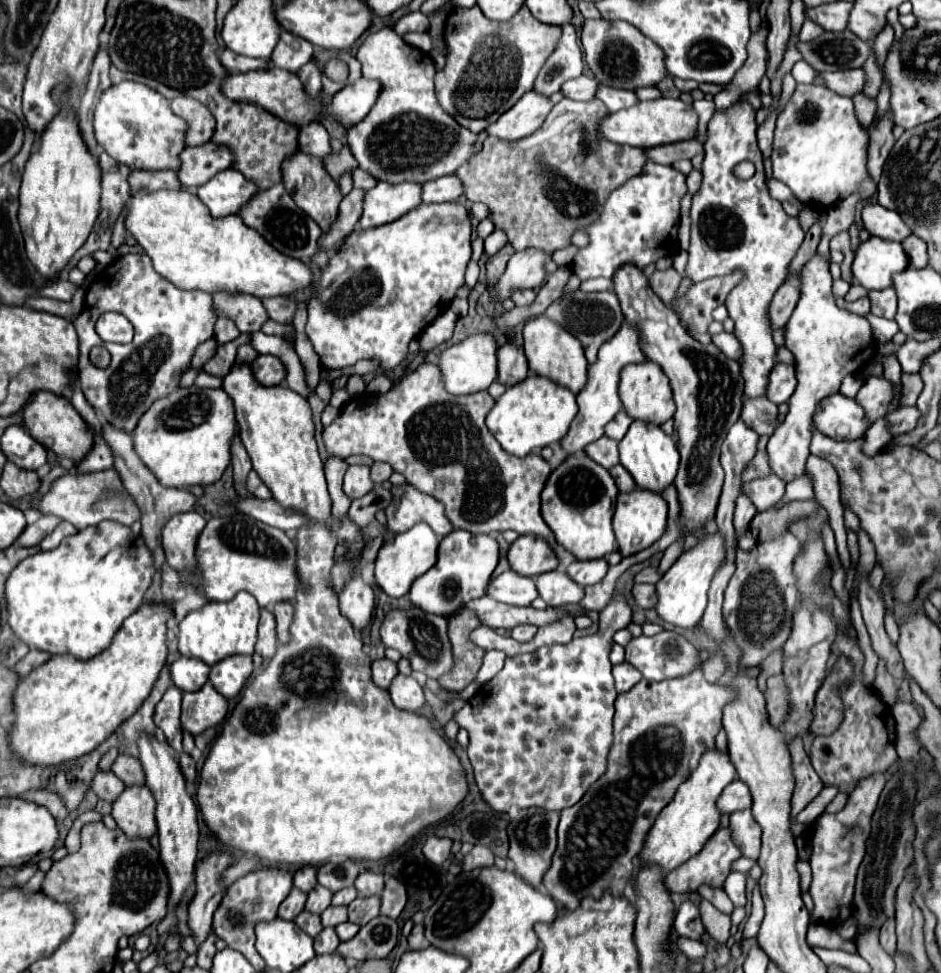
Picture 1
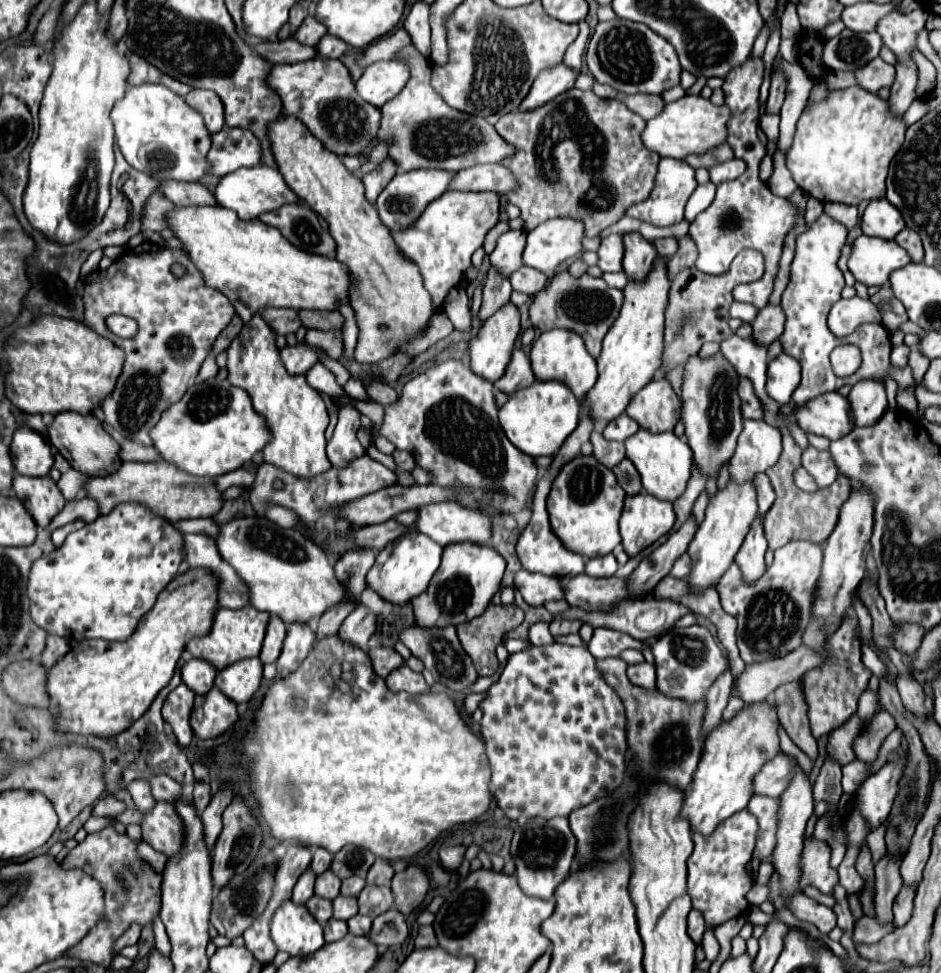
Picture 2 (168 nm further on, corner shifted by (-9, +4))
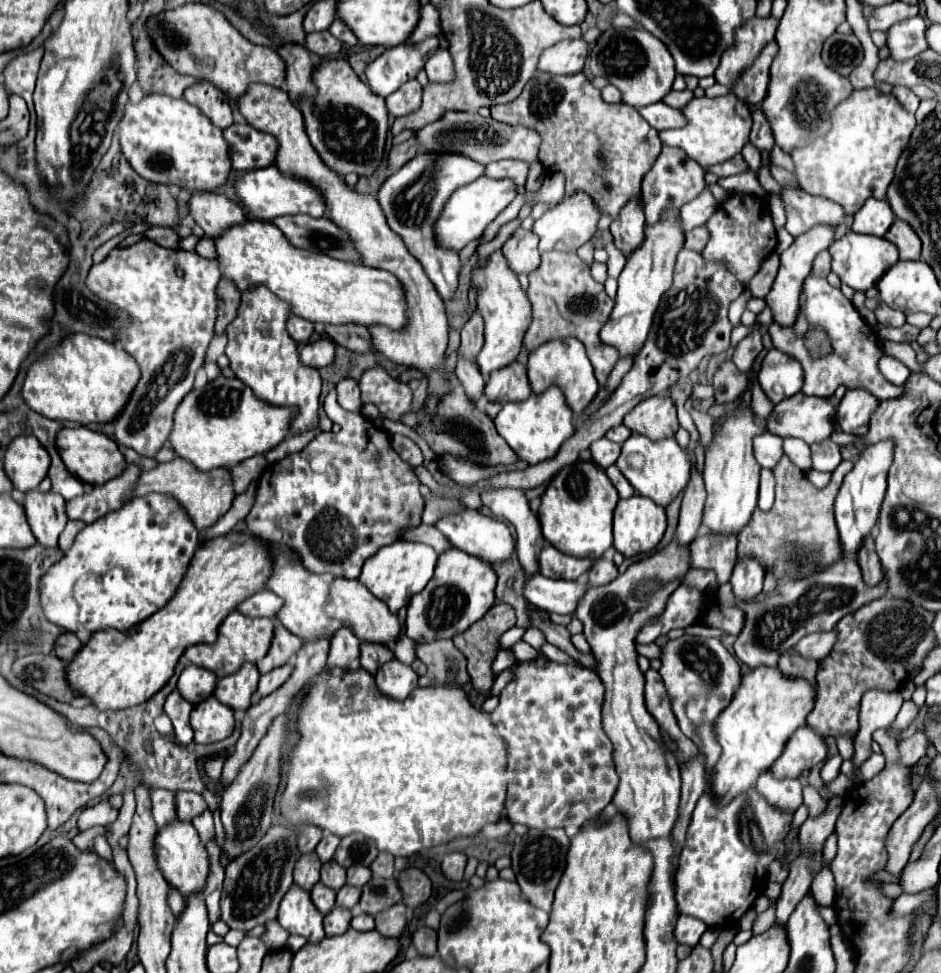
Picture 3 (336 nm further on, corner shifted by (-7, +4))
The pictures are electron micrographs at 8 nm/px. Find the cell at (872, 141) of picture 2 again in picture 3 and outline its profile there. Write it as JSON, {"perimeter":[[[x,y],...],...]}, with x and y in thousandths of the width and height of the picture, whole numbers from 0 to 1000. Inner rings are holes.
{"perimeter":[[[929,89],[908,94],[884,114],[884,131],[878,139],[840,157],[846,170],[846,184],[857,198],[878,202],[893,209],[899,219],[910,219],[920,205],[942,202],[956,153],[965,147],[971,131],[971,118],[950,98],[939,98]]]}

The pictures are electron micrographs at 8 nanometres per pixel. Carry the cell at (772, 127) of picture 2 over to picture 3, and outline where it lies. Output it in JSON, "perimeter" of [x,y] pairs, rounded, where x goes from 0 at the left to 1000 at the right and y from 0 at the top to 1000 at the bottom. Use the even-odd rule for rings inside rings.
{"perimeter":[[[823,148],[821,150],[820,156],[818,158],[818,163],[823,169],[832,172],[842,178],[845,177],[845,171],[844,171],[841,160],[834,157],[825,148]]]}

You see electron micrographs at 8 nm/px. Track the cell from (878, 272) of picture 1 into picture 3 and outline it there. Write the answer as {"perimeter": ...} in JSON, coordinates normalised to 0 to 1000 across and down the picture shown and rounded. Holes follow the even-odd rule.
{"perimeter":[[[899,239],[895,246],[882,252],[884,262],[884,279],[891,281],[893,289],[903,293],[905,297],[920,299],[933,291],[933,287],[954,270],[954,256],[946,248],[929,242],[914,242],[914,239]]]}

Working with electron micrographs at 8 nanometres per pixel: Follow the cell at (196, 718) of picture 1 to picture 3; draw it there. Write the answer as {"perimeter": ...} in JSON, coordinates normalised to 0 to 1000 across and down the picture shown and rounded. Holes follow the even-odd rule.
{"perimeter":[[[223,714],[204,729],[202,745],[208,764],[230,764],[249,751],[249,731]]]}

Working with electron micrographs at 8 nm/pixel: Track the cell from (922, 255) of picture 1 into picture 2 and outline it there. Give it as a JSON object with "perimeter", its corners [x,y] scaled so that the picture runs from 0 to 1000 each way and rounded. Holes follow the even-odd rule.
{"perimeter":[[[959,235],[959,237],[950,244],[950,248],[965,258],[965,262],[967,262],[967,266],[969,266],[971,270],[978,270],[978,268],[982,266],[980,248],[978,248],[976,239],[971,239],[969,235]]]}

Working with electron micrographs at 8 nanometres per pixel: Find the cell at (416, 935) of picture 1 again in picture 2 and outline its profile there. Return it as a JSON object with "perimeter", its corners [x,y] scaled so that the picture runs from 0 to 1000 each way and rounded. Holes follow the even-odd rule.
{"perimeter":[[[446,953],[444,963],[442,963],[442,973],[448,975],[448,973],[463,973],[463,971],[465,971],[465,967],[463,967],[459,953]]]}

